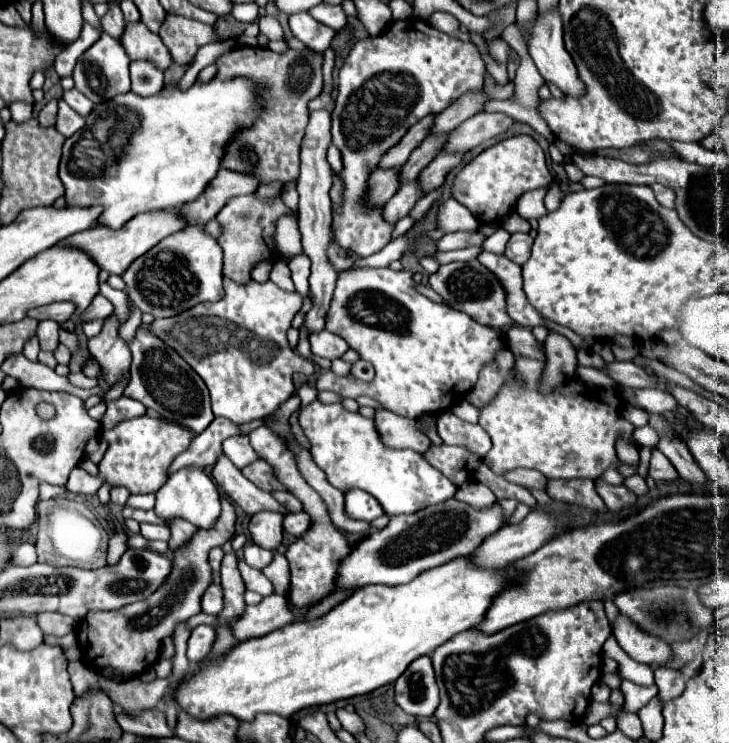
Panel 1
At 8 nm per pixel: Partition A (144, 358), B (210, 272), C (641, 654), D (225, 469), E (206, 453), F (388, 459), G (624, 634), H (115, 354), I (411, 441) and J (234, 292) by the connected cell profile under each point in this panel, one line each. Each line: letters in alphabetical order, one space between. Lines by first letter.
A
B
C G
D
E
F
H
I
J

